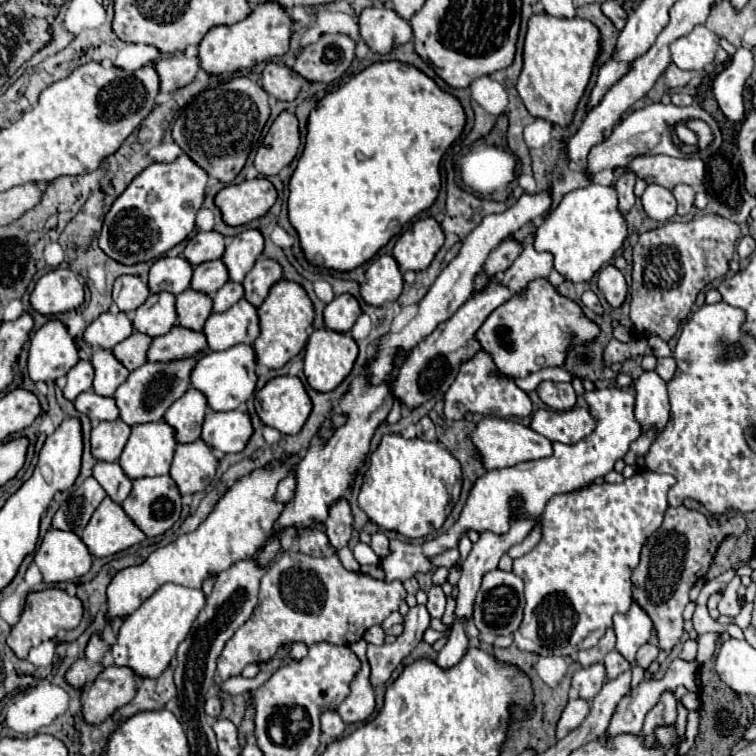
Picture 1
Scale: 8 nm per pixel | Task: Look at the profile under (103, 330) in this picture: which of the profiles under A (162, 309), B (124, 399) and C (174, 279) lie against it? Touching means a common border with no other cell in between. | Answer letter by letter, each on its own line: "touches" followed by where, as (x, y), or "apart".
A: touches (132, 322)
B: apart
C: apart

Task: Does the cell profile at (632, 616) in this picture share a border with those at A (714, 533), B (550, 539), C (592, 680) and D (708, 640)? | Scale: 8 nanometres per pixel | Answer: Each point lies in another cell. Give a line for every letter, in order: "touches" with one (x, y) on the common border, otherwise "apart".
A: touches (646, 612)
B: touches (620, 612)
C: apart
D: apart

